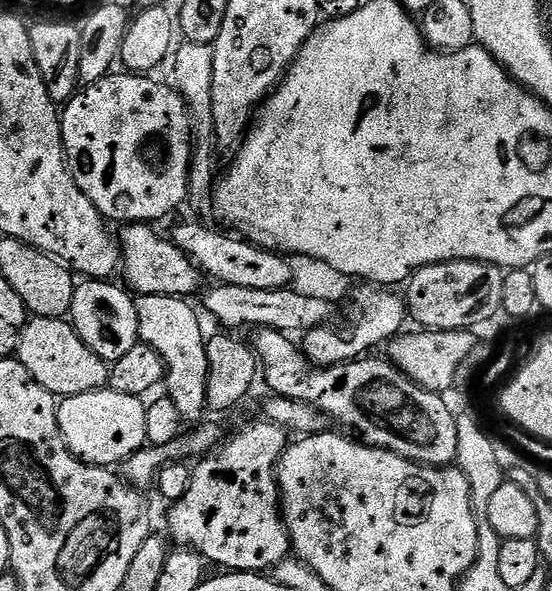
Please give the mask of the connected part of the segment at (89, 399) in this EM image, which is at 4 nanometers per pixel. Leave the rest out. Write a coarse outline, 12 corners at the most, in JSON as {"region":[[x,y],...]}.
{"region":[[105,388],[56,411],[70,452],[116,468],[148,440],[143,397]]}

